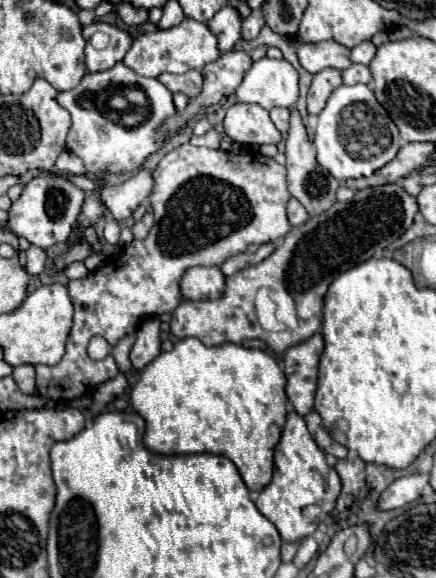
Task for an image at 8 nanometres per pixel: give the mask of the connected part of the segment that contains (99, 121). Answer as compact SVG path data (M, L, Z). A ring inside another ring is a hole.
M117 63L115 67L111 67L107 71L101 71L101 73L87 73L75 89L59 93L57 101L63 109L67 109L71 113L71 129L67 133L67 149L71 153L75 153L77 157L81 157L87 171L93 173L93 175L97 175L101 171L111 173L111 175L125 175L125 173L139 171L145 165L145 161L169 141L169 135L165 135L161 131L161 125L167 117L177 113L177 109L173 105L173 93L159 79L141 77L123 63ZM111 85L127 85L127 87L143 89L145 95L151 101L153 115L149 119L157 117L157 121L143 121L135 127L123 127L115 121L107 119L95 107L95 99L97 99L99 93L103 93Z

